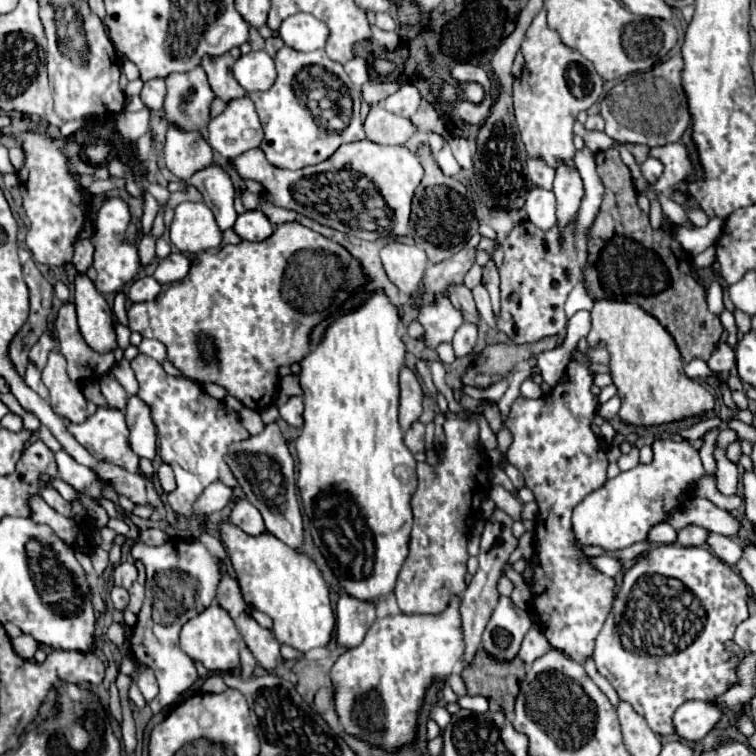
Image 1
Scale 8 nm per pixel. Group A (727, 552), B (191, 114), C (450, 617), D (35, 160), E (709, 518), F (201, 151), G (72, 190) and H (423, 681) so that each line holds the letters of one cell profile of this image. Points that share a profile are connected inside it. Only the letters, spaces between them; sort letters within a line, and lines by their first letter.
A
B
C H
D G
E
F

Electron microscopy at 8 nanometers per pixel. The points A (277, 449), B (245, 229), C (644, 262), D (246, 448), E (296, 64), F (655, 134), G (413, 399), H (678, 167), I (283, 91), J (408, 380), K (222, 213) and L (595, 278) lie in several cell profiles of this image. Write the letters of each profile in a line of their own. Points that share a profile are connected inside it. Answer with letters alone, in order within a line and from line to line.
A D
B
C L
E I
F
G J
H
K

